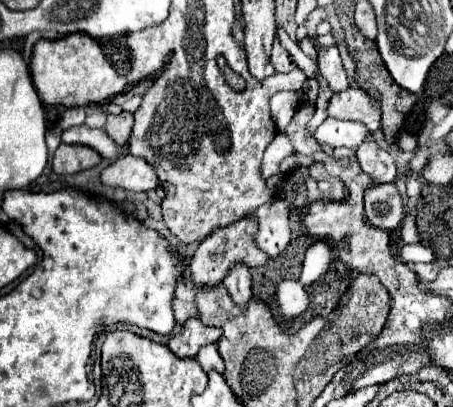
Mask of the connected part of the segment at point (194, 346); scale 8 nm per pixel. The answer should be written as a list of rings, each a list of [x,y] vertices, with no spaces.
[[[190,318],[180,334],[176,334],[170,342],[168,348],[178,356],[178,358],[196,358],[198,350],[206,344],[214,344],[218,342],[218,338],[222,336],[220,328],[208,328],[200,322],[200,318]]]

